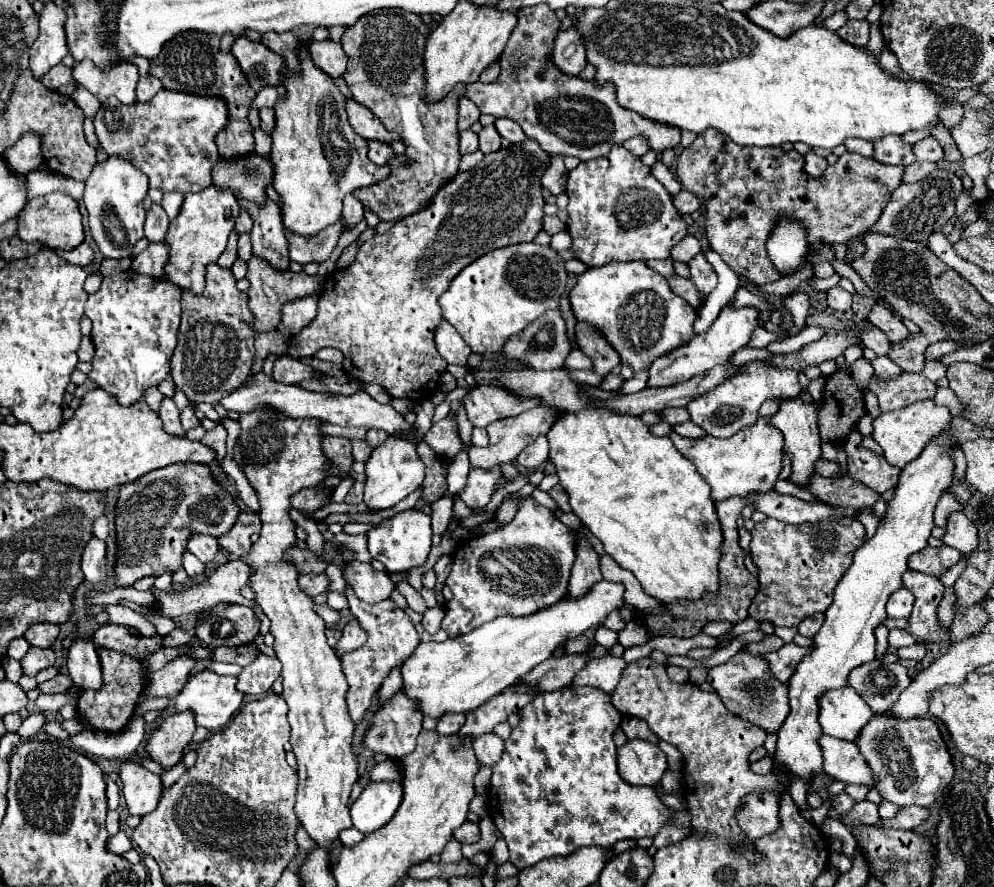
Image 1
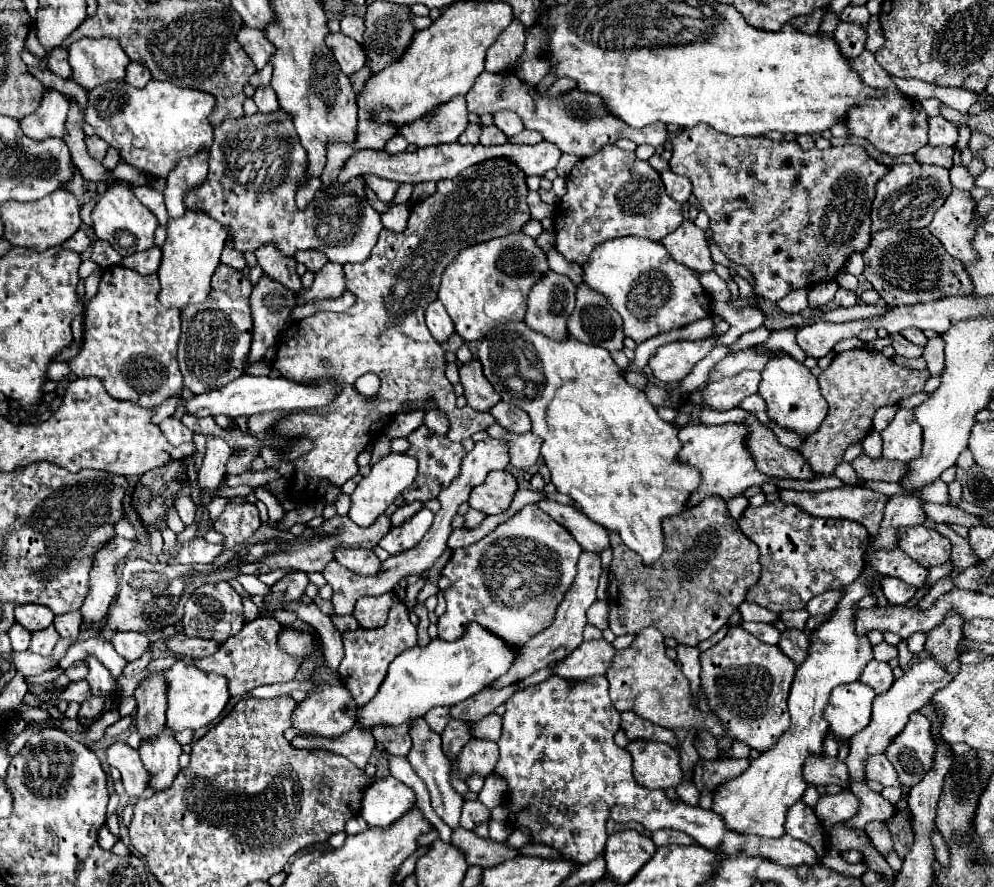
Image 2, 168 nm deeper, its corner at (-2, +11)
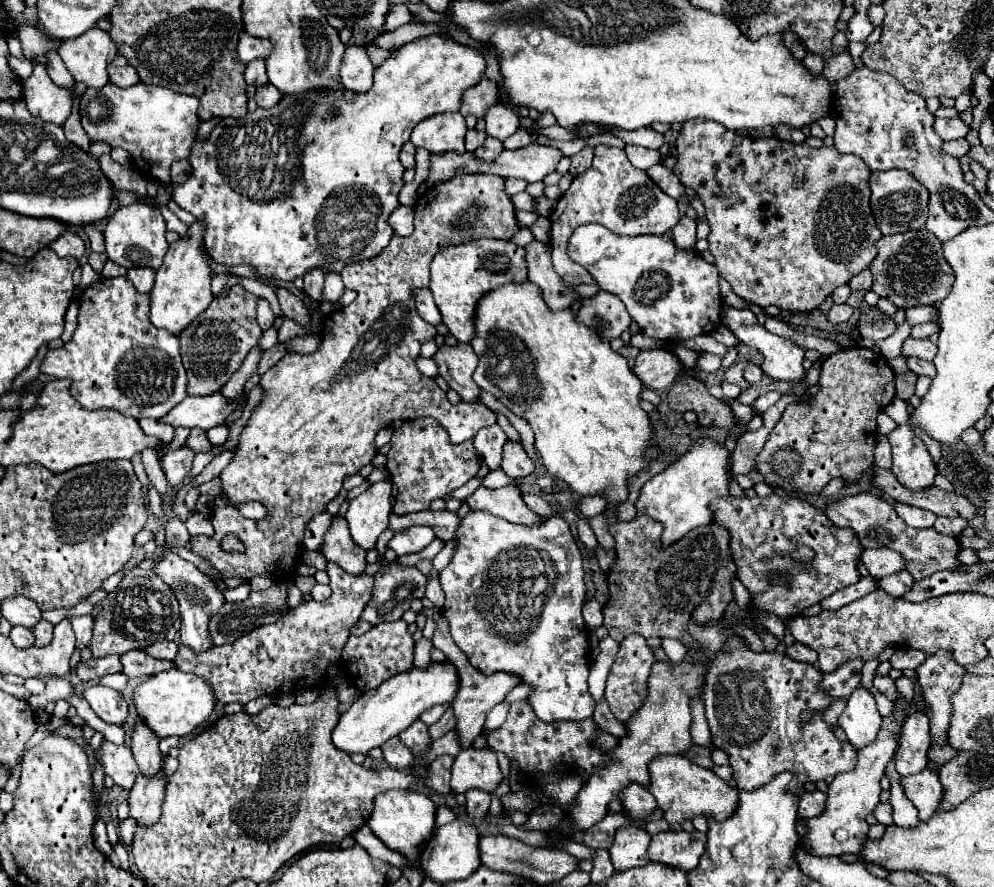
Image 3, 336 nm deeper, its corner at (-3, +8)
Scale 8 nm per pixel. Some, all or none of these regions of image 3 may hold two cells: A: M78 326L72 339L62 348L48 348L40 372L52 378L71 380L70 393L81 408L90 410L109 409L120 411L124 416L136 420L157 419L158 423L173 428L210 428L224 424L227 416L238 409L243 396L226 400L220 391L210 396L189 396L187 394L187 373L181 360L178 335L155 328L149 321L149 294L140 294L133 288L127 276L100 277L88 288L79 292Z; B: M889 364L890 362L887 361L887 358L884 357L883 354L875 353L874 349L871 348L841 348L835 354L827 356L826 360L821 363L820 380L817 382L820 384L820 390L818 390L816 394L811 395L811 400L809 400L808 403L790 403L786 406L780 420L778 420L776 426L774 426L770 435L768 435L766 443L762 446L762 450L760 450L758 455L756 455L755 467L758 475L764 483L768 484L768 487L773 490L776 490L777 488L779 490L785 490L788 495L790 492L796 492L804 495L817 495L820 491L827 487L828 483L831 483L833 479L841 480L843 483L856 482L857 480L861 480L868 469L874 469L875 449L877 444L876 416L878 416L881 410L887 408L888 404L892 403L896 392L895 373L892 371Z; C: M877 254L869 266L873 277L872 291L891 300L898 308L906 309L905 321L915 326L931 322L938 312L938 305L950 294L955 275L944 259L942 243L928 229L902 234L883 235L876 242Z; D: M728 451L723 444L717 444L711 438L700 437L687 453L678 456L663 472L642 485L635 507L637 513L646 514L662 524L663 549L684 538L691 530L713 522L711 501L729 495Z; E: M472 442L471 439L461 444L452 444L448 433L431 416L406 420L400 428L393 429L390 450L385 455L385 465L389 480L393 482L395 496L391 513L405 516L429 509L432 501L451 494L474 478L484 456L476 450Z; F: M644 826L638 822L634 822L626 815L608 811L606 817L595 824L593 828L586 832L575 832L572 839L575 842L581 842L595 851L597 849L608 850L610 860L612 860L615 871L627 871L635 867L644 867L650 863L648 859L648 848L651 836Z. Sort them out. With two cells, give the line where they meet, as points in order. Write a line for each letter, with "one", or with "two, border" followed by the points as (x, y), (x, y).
A: two, border (188, 394), (166, 414), (161, 415), (157, 419)
B: one
C: two, border (937, 306), (935, 304), (920, 304), (906, 309)
D: one
E: one
F: two, border (633, 822), (622, 825), (615, 832), (608, 849)

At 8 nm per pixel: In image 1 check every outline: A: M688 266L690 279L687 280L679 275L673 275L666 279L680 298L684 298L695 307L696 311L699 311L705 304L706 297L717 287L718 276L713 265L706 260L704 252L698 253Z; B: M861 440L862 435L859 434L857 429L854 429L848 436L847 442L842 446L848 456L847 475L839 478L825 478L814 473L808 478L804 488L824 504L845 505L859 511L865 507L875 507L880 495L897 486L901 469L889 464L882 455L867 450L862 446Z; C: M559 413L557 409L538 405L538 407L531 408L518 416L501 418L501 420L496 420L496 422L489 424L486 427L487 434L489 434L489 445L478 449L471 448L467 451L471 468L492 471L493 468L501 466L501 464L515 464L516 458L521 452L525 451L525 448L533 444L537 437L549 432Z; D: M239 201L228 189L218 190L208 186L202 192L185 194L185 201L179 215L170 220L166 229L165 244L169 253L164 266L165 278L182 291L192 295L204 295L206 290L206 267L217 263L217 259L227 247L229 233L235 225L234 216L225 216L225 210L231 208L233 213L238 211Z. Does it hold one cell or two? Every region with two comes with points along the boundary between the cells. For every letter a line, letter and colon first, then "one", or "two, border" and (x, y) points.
A: two, border (690, 278), (690, 281), (705, 297)
B: two, border (847, 473), (852, 479), (860, 481), (866, 487), (880, 494)
C: one
D: one

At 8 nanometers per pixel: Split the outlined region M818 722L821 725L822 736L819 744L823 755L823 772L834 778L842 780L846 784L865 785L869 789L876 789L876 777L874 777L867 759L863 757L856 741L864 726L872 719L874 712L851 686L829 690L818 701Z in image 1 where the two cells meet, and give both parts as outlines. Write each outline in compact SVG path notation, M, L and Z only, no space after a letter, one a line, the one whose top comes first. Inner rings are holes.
M851 686L829 690L818 701L818 722L822 733L856 742L874 712Z
M822 733L819 744L822 749L822 769L825 774L848 785L860 784L869 789L876 789L876 777L856 742L847 742Z

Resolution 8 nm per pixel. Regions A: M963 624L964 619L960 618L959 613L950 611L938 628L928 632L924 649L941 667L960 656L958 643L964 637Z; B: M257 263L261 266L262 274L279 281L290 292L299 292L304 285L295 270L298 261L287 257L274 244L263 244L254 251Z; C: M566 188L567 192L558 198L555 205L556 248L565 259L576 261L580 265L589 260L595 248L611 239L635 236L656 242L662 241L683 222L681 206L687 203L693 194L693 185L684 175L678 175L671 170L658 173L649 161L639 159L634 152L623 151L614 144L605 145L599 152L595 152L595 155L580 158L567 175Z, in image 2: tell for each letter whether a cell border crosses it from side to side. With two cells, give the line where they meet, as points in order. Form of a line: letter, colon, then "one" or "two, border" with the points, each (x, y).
A: one
B: one
C: two, border (660, 173), (660, 179), (666, 192), (672, 198), (682, 203)

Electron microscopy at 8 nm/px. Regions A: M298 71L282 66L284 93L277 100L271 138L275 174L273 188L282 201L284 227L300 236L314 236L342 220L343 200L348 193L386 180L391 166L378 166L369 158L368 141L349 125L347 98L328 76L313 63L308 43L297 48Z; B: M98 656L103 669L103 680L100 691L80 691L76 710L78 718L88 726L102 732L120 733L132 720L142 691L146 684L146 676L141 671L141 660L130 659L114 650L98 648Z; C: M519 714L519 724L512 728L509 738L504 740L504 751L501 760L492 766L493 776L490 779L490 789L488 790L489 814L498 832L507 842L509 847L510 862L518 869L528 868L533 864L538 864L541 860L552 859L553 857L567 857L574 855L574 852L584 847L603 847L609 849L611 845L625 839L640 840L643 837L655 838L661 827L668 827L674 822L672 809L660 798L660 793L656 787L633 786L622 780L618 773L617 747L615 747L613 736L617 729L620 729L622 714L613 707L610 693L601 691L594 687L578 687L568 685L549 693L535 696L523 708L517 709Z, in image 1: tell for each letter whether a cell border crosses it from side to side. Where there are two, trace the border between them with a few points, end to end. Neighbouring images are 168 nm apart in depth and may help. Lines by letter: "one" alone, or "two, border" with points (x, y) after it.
A: one
B: one
C: one

